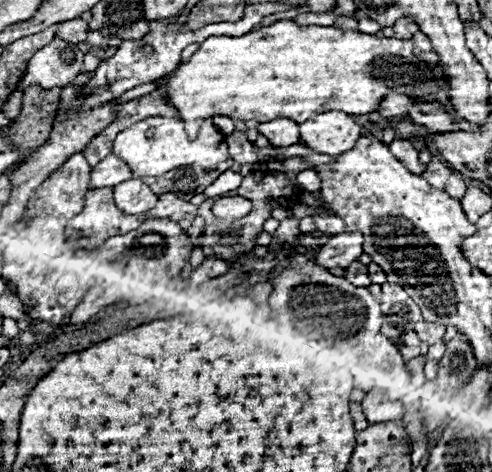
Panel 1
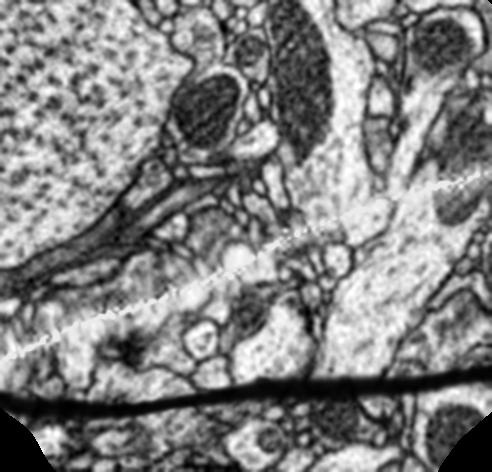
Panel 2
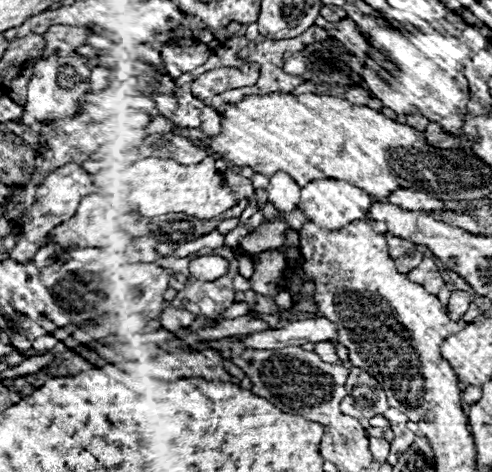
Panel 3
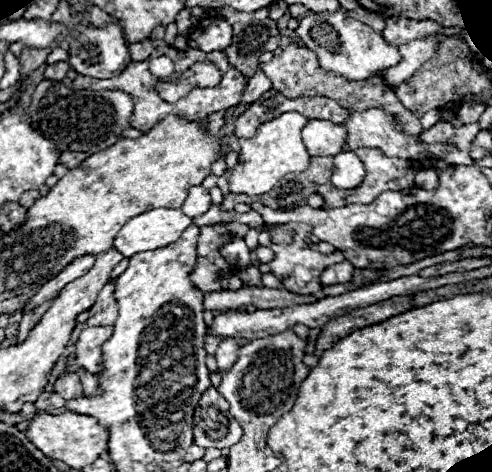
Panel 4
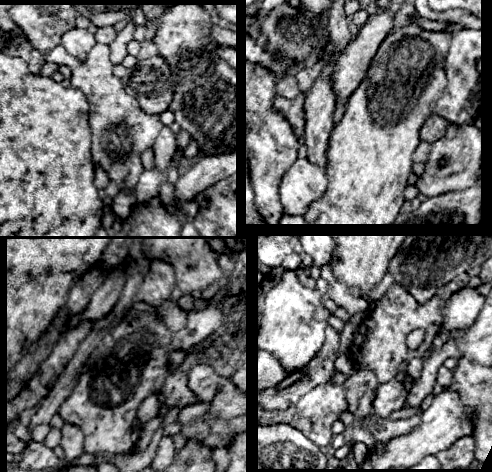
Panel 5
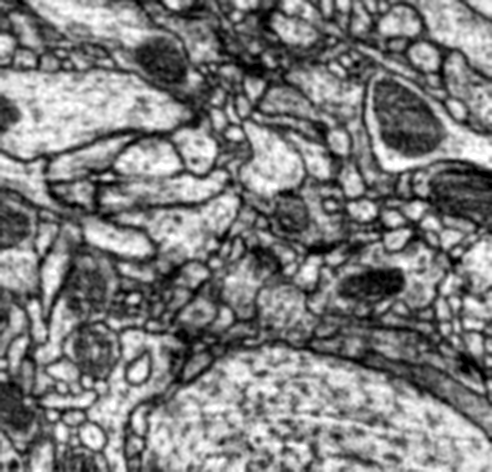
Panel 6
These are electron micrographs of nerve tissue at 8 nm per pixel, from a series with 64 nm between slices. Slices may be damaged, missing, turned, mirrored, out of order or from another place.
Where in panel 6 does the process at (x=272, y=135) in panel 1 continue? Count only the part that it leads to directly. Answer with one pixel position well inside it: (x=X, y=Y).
(x=198, y=146)

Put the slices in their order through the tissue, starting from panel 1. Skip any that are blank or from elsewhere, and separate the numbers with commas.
1, 2, 3, 4, 5, 6

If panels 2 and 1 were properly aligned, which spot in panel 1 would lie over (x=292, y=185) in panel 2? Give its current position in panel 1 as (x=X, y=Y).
(x=333, y=203)

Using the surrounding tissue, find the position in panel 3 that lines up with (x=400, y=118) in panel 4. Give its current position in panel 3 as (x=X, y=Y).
(x=44, y=185)

